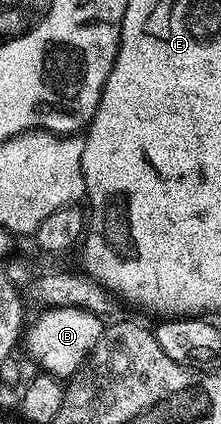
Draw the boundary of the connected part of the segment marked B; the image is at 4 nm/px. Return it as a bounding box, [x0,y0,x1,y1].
[24,308,103,378]

